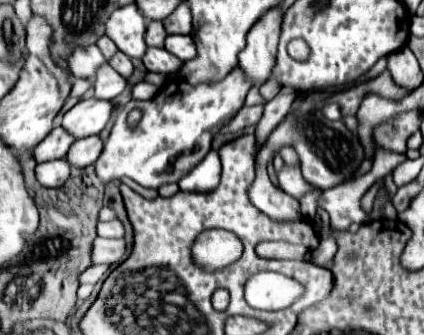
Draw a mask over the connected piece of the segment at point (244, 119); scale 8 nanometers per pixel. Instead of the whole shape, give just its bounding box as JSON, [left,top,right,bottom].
[219,104,263,134]

